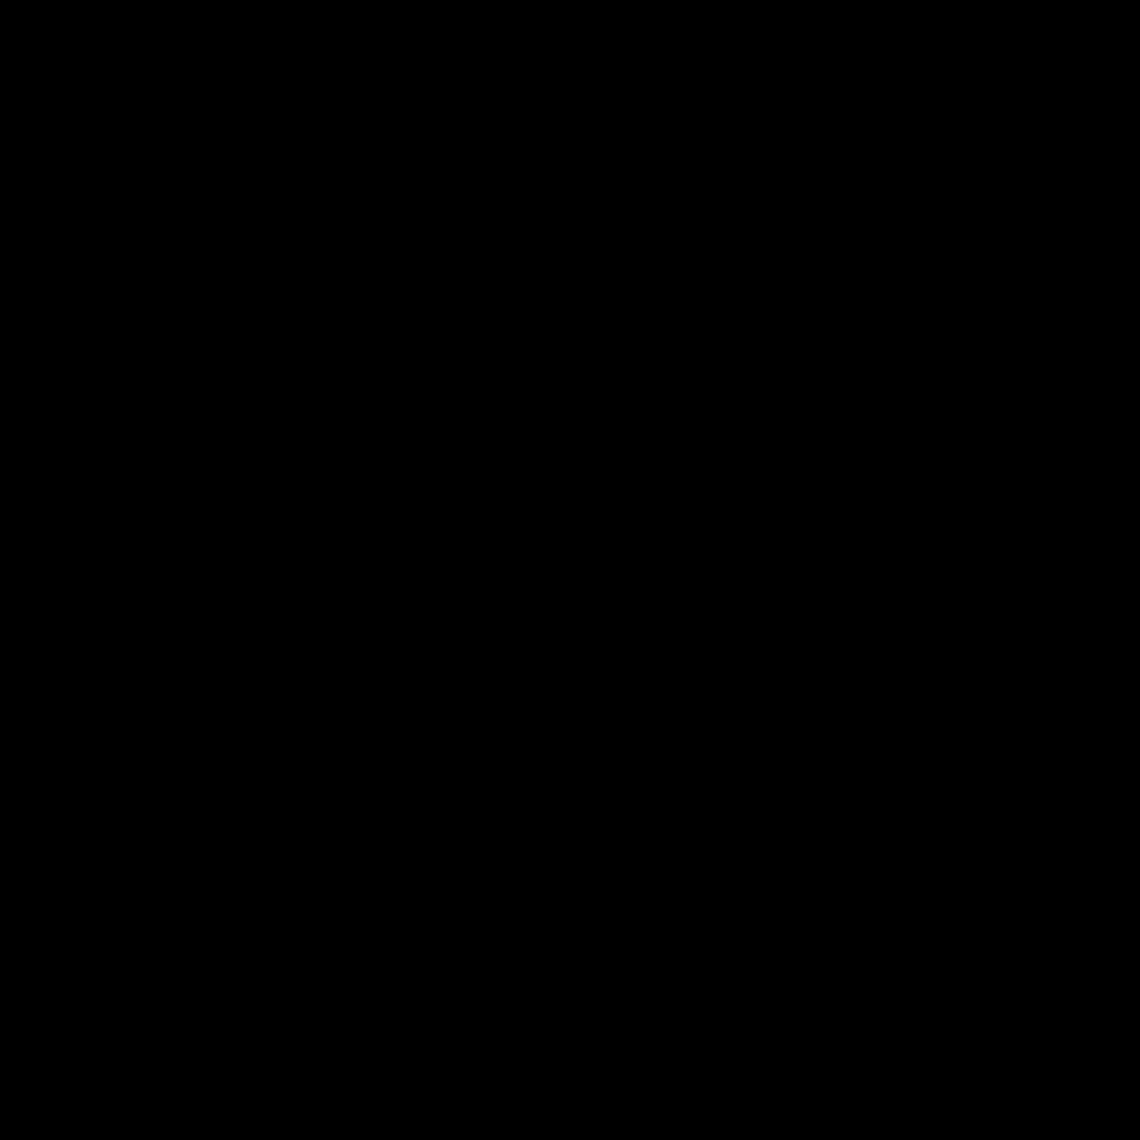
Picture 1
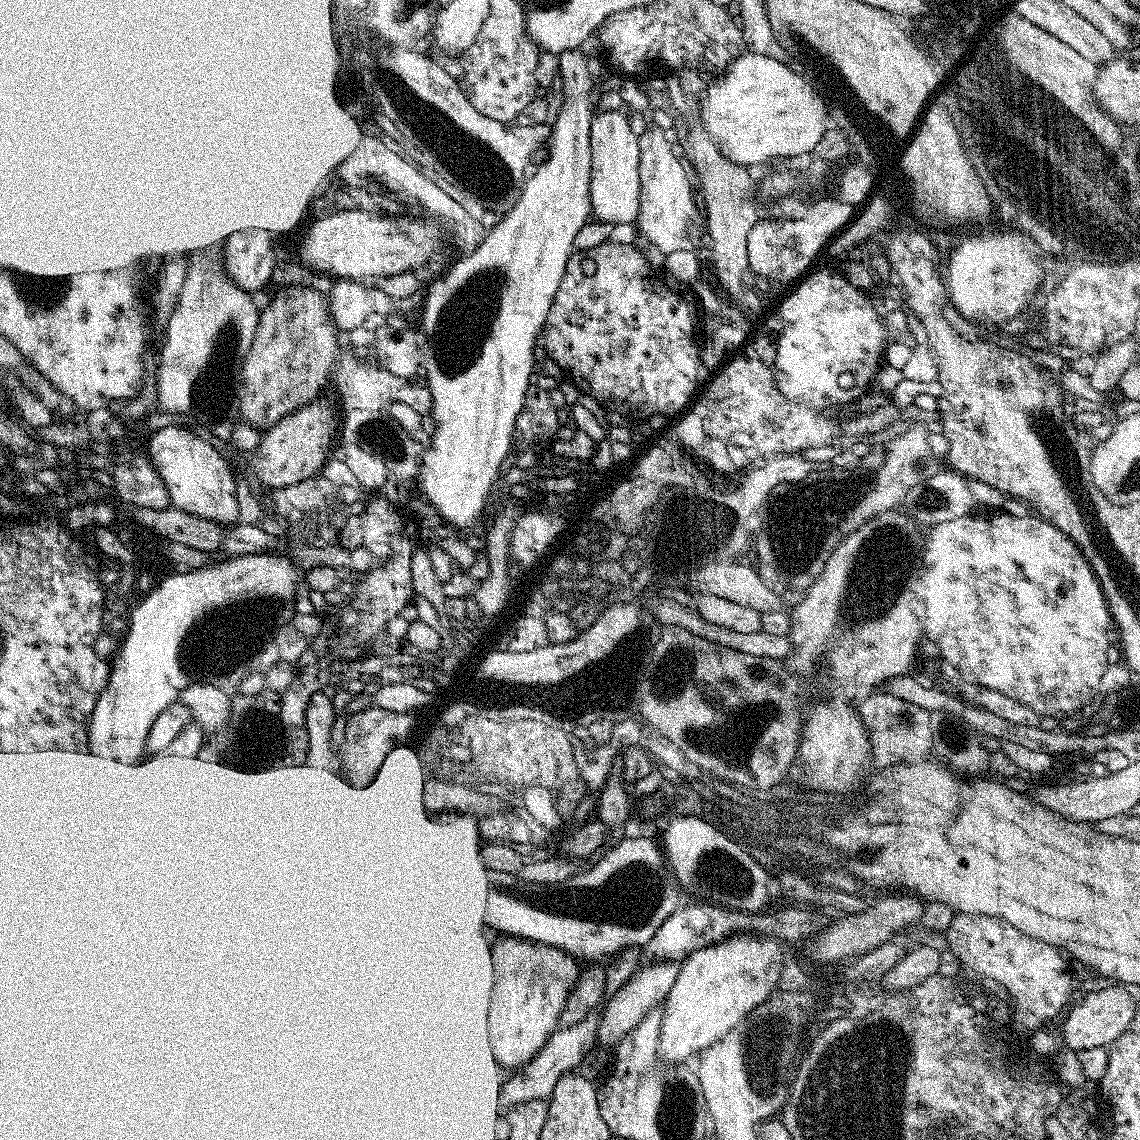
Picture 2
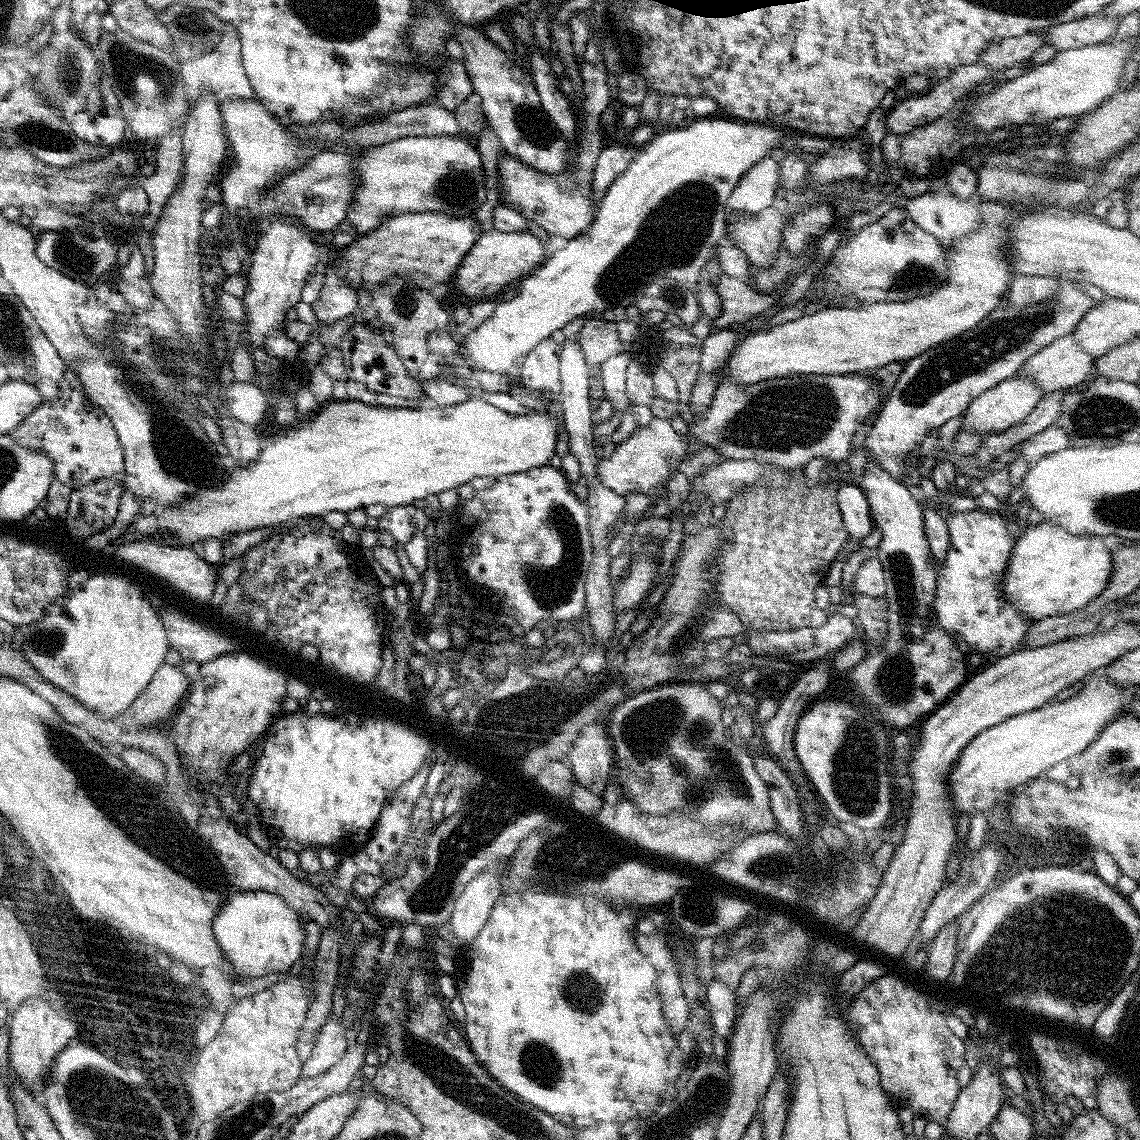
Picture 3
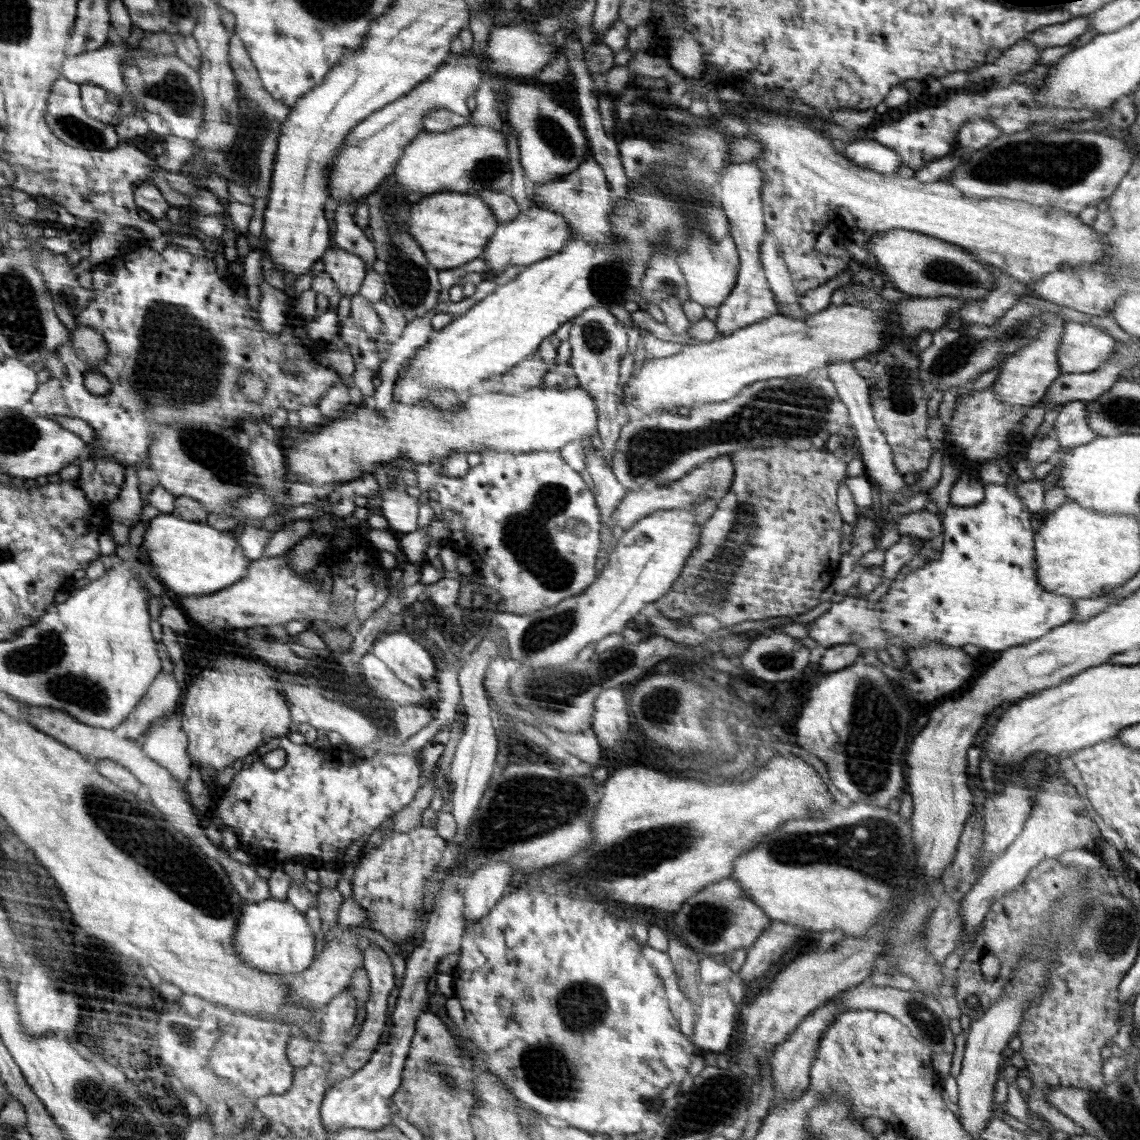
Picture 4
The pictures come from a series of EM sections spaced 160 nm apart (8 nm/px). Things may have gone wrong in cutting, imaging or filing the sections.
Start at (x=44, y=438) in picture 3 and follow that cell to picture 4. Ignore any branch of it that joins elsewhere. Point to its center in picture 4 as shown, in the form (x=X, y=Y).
(x=178, y=337)

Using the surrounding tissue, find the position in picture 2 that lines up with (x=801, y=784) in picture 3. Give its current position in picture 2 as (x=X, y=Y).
(x=726, y=827)

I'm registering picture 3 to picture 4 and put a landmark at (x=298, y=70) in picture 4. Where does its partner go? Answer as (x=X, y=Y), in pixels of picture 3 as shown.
(x=294, y=79)

